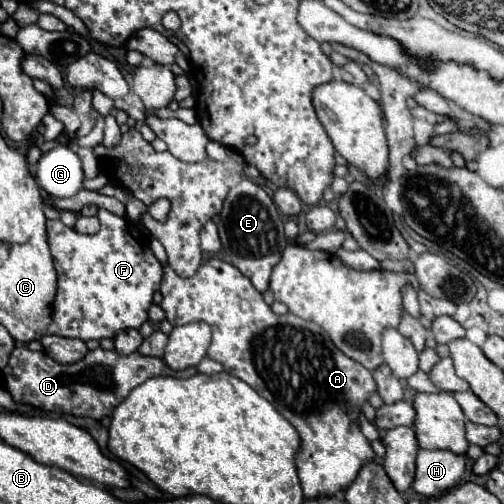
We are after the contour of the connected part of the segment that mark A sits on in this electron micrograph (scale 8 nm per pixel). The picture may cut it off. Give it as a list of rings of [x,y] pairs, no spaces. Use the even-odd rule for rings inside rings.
[[[210,258],[198,268],[198,272],[192,278],[180,278],[170,266],[164,266],[160,292],[162,292],[160,306],[166,312],[166,320],[172,326],[188,322],[206,322],[212,328],[212,344],[208,348],[208,358],[220,362],[228,374],[252,386],[296,428],[302,440],[296,454],[296,468],[304,488],[304,496],[306,498],[316,498],[320,494],[330,496],[348,488],[356,478],[358,470],[362,468],[362,464],[374,458],[370,442],[366,440],[358,426],[358,414],[362,410],[362,404],[368,400],[368,396],[376,392],[376,382],[372,374],[356,360],[344,356],[318,324],[302,320],[296,314],[284,316],[274,314],[270,306],[264,302],[262,294],[252,286],[252,282],[226,260]]]

